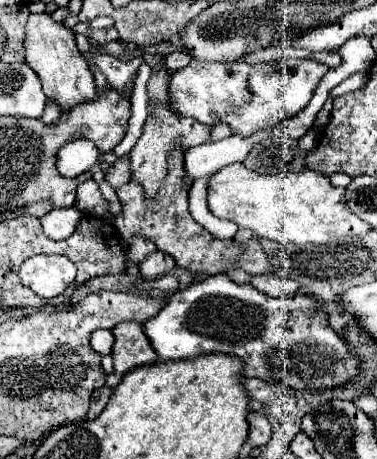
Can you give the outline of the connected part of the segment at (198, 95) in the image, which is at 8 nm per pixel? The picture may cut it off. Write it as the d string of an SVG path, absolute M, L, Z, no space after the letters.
M286 58L272 64L192 60L170 76L168 110L176 116L196 118L206 126L224 122L232 134L248 138L304 110L326 68L314 60L300 58Z

